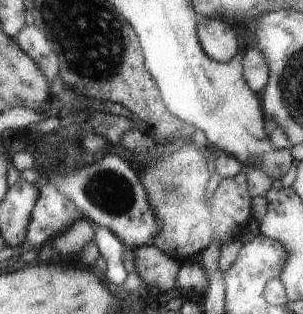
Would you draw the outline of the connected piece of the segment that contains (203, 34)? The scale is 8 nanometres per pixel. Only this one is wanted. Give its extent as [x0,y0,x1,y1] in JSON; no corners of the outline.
[195,17,239,61]

